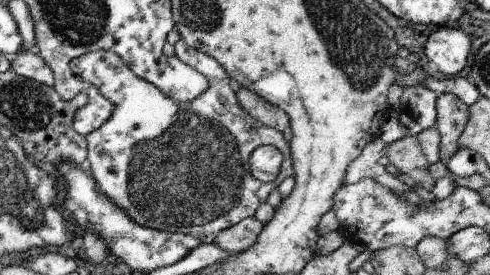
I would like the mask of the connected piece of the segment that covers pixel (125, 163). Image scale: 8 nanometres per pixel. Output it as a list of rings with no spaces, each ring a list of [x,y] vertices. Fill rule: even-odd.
[[[184,41],[175,45],[179,61],[206,75],[209,89],[190,102],[176,102],[152,83],[139,79],[113,52],[99,50],[86,53],[72,62],[72,71],[81,81],[94,85],[113,103],[113,116],[104,126],[86,136],[87,168],[96,179],[98,189],[112,199],[137,225],[162,232],[192,235],[194,238],[223,232],[247,218],[255,218],[260,205],[288,177],[295,175],[289,138],[276,129],[258,122],[238,105],[234,89],[228,85],[228,73],[214,57],[205,55]],[[272,145],[282,153],[280,174],[272,182],[260,182],[251,175],[249,158],[259,147]]]

